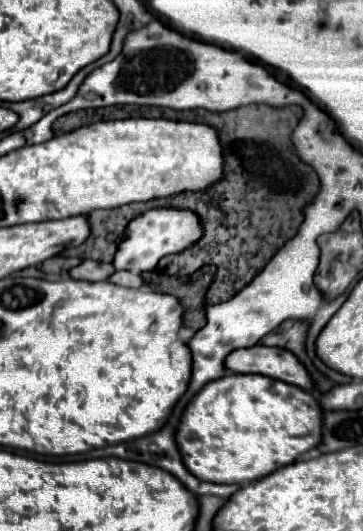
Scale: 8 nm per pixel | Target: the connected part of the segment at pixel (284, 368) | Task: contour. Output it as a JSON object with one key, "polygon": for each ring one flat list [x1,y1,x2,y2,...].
{"polygon":[[265,345,235,349,227,355,225,369,233,373,259,373,271,379,297,385,301,389,311,389,311,379,307,371,287,349]]}

